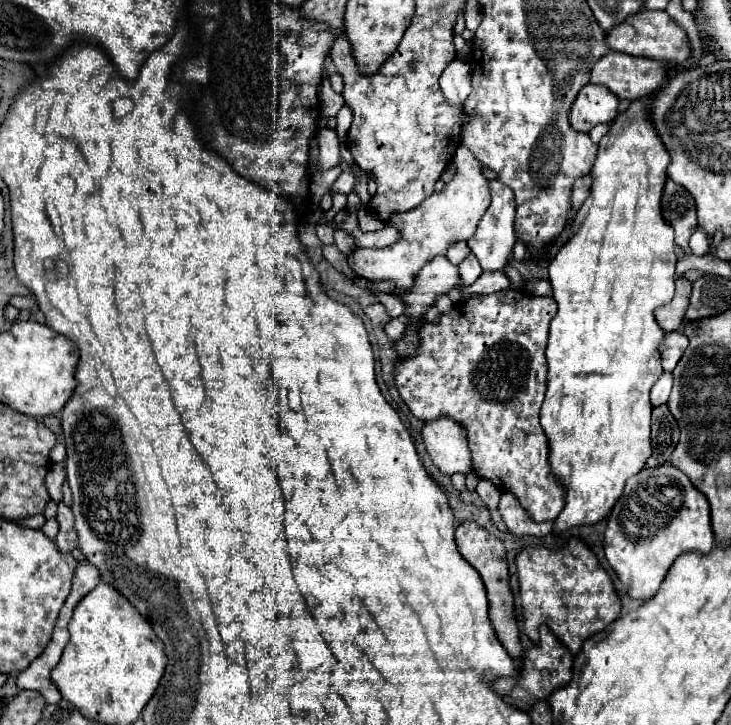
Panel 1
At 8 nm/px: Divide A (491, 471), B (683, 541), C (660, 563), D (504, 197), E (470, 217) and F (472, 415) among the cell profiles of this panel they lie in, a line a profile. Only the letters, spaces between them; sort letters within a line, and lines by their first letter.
A F
B C
D
E

